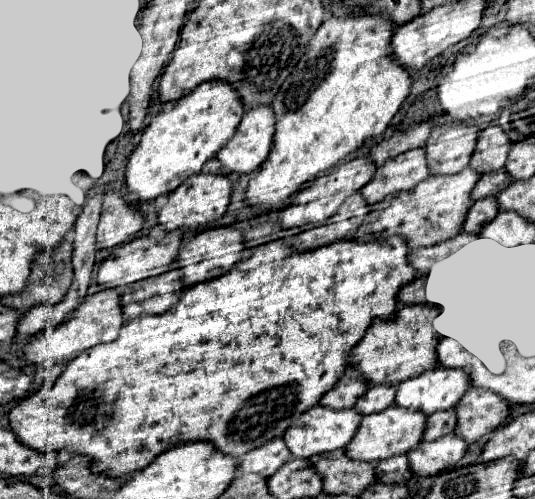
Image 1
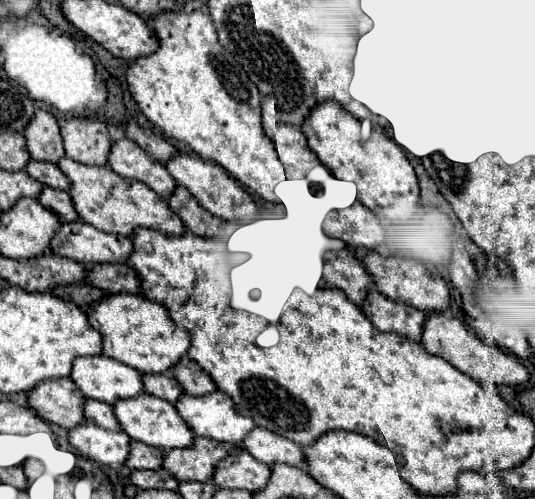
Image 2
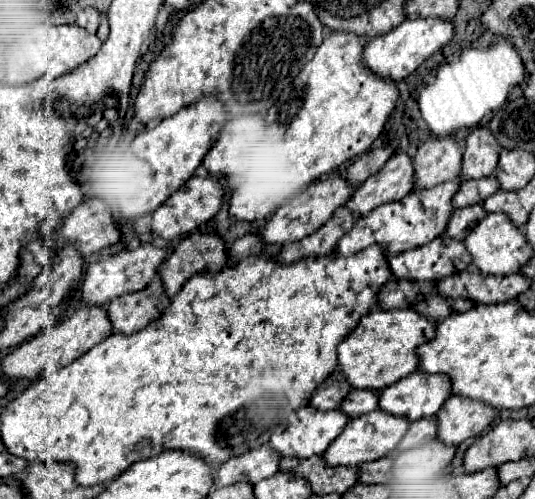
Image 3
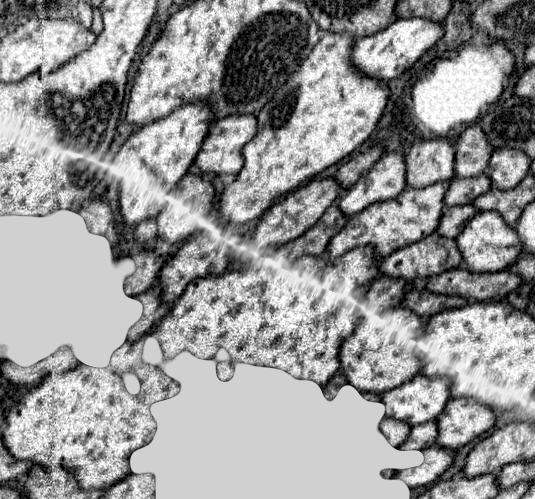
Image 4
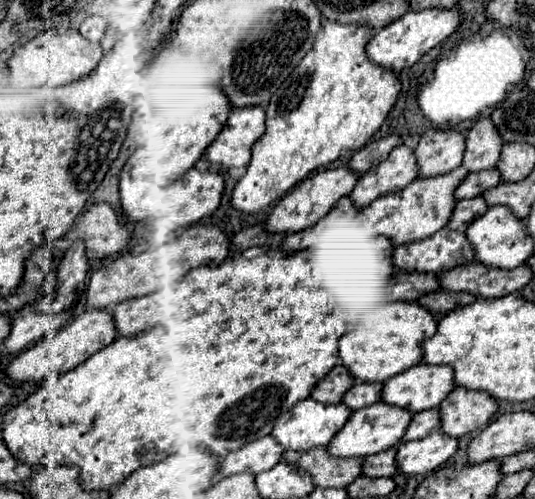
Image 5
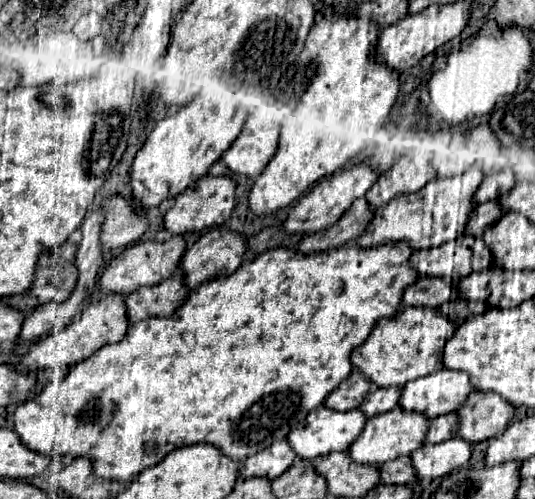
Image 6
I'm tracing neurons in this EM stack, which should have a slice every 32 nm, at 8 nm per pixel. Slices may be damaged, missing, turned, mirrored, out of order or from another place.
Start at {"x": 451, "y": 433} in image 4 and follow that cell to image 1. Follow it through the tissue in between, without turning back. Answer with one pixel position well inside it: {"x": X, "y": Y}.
{"x": 479, "y": 412}

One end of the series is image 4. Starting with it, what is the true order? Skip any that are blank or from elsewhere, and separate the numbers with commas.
4, 3, 5, 2, 6, 1

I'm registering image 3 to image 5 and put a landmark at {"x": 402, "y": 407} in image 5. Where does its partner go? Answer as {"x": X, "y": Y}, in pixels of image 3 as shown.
{"x": 403, "y": 414}

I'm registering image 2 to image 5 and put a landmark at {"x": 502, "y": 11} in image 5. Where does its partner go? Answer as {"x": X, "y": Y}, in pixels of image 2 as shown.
{"x": 27, "y": 4}

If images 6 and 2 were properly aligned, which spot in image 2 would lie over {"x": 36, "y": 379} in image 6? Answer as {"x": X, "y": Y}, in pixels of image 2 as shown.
{"x": 510, "y": 392}

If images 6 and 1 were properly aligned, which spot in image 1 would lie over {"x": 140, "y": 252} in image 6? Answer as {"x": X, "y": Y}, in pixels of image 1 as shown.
{"x": 132, "y": 251}

